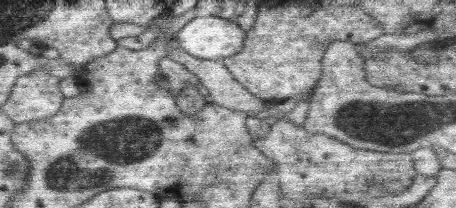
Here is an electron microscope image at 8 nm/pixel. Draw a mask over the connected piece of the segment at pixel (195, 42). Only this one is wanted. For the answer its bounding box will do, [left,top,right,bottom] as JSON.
[173,16,247,59]

